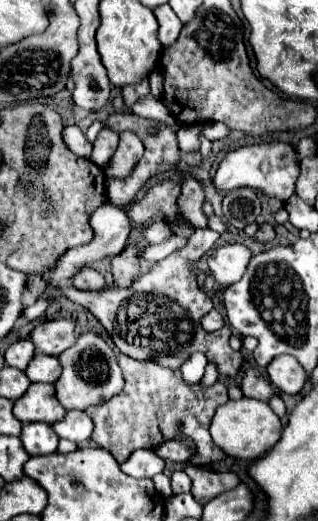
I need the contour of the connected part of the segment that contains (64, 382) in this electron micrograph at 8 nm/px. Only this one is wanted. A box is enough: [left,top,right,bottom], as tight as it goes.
[56,334,124,410]

